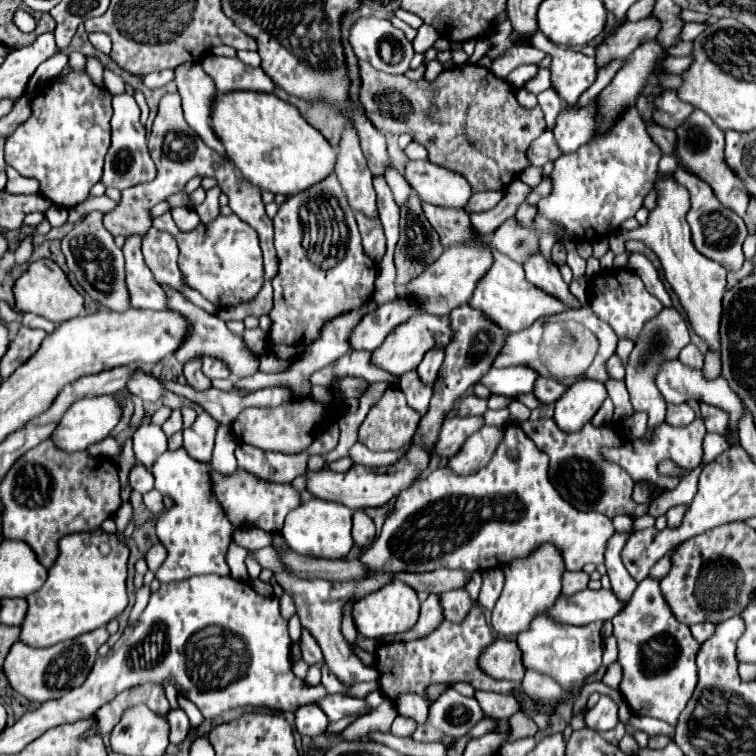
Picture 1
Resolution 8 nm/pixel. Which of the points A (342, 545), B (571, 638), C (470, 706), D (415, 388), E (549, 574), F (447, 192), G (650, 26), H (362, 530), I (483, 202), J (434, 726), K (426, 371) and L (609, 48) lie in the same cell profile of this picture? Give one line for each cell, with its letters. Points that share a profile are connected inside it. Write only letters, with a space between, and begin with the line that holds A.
A
B
C J
D
E
F
G L
H
I
K

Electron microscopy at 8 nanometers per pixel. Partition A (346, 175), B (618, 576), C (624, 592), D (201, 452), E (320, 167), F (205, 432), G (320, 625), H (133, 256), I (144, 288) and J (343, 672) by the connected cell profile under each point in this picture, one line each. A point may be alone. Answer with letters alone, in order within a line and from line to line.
A
B C
D F
E
G J
H I

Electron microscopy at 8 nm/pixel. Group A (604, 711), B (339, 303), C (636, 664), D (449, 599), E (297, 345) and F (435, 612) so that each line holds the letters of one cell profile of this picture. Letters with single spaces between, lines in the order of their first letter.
A
B E
C
D
F

